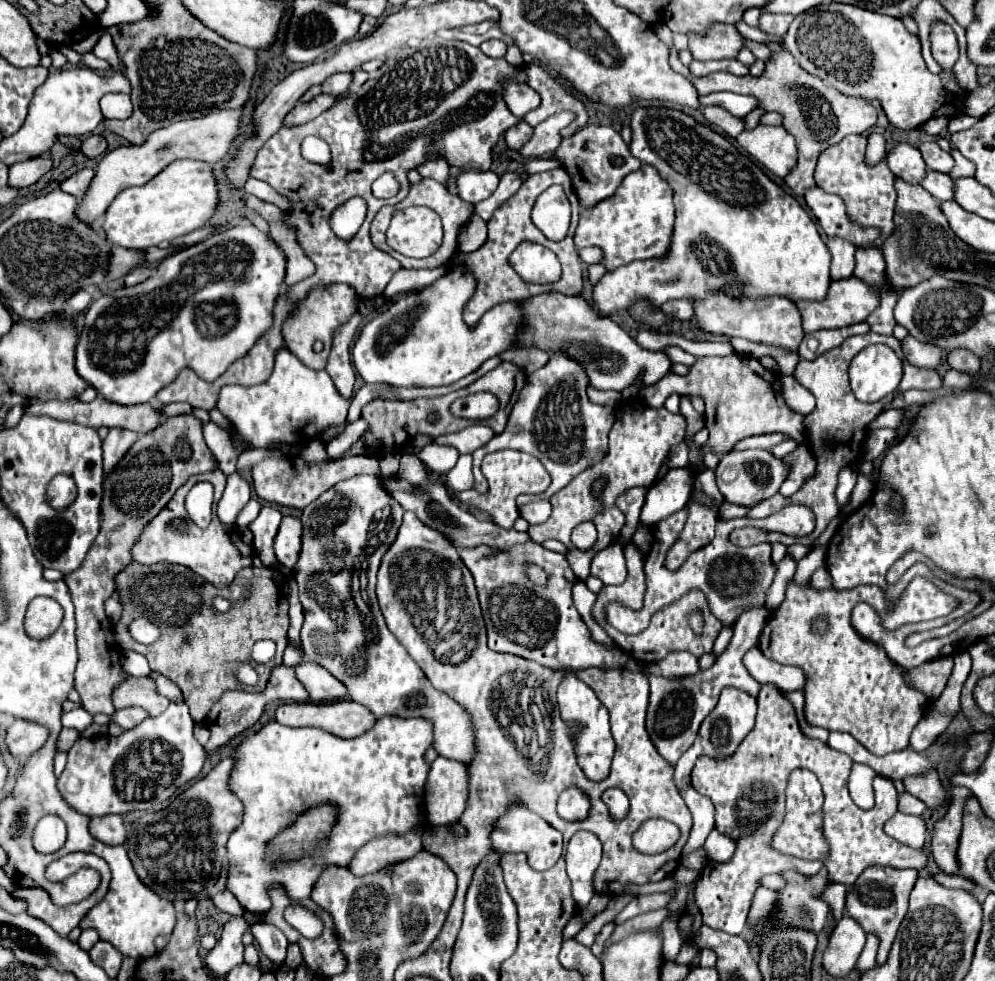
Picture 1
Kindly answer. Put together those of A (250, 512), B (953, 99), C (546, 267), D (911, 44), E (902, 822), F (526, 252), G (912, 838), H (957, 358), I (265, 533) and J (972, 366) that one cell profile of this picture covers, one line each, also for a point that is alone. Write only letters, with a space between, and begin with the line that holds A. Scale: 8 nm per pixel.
A
B D
C F
E G
H J
I

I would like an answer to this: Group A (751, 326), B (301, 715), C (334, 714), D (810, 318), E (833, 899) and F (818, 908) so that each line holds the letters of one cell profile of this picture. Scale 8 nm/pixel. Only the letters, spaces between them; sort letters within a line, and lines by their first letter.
A
B C
D
E
F

